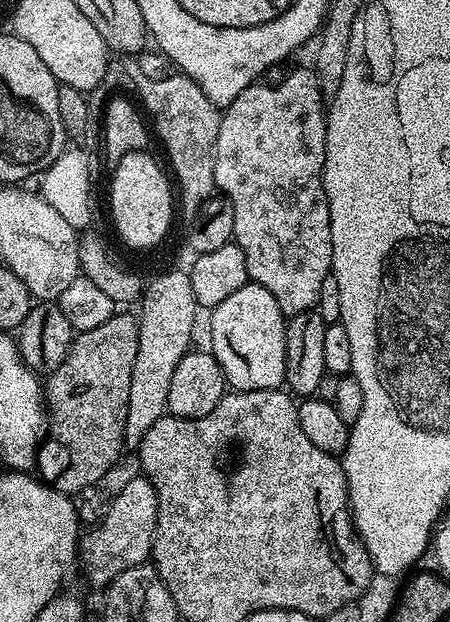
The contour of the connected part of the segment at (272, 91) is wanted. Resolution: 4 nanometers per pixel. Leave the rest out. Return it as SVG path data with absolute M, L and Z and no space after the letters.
M313 69L294 70L275 86L262 85L250 86L225 107L214 145L214 184L236 212L233 241L248 260L250 281L268 288L283 314L293 316L317 307L320 284L332 274L330 209L322 183L327 111Z

